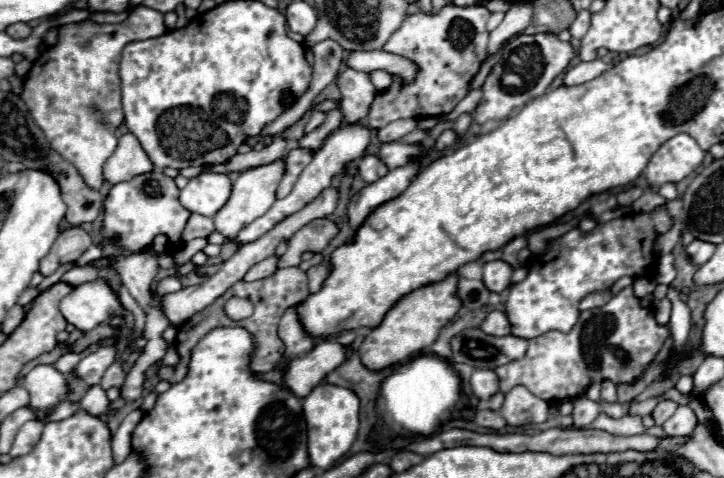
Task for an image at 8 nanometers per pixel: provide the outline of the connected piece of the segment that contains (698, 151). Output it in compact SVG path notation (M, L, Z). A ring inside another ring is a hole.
M676 134L674 138L666 140L644 170L650 190L658 192L666 182L678 184L680 180L688 178L702 164L704 154L706 152L688 134Z

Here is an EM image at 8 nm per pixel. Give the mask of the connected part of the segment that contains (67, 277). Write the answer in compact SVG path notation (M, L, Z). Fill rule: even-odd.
M86 266L86 268L72 268L70 272L66 272L62 276L64 282L72 284L72 286L80 286L80 284L86 284L86 282L92 282L92 280L98 280L100 274L98 270L94 270L92 266Z

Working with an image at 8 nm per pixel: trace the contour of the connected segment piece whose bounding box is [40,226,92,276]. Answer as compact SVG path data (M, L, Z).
M80 226L60 232L60 236L54 242L54 246L50 248L48 256L40 262L40 274L50 276L52 272L56 272L56 268L60 264L78 260L90 248L90 244L92 244L92 238Z

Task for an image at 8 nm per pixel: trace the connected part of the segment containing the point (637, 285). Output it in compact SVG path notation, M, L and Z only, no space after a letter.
M638 278L634 280L633 289L634 294L638 298L644 298L645 296L652 294L656 288L657 283L655 280L649 278Z

